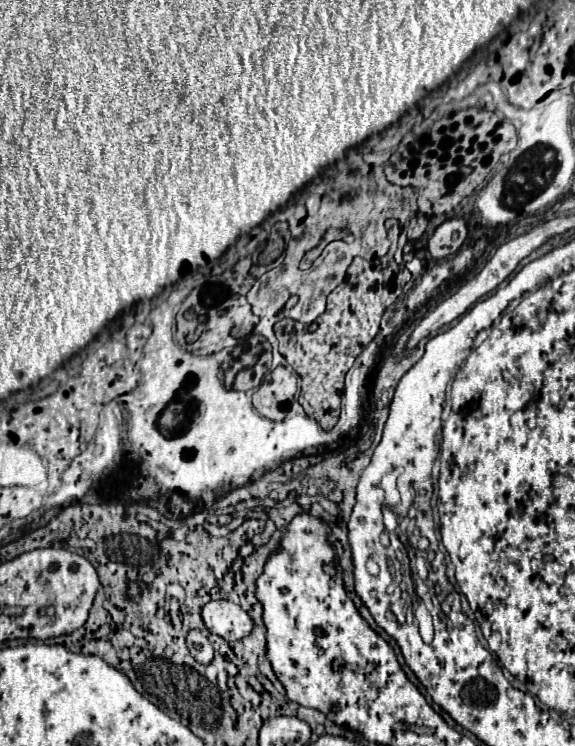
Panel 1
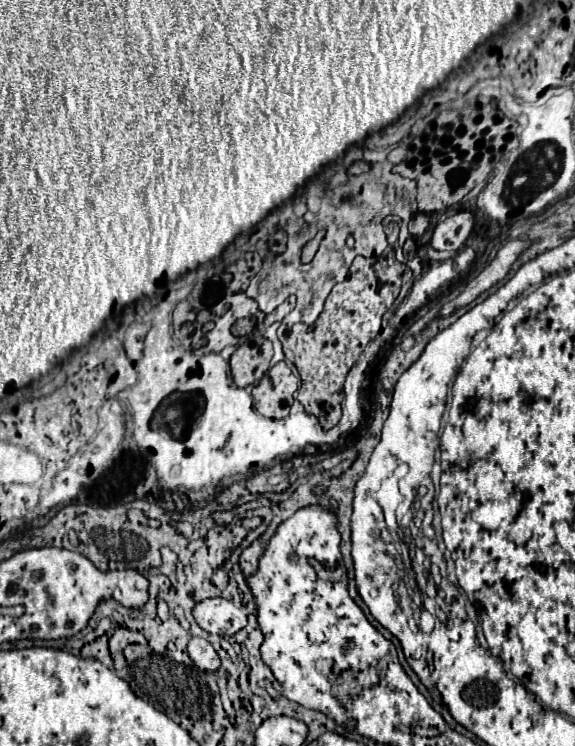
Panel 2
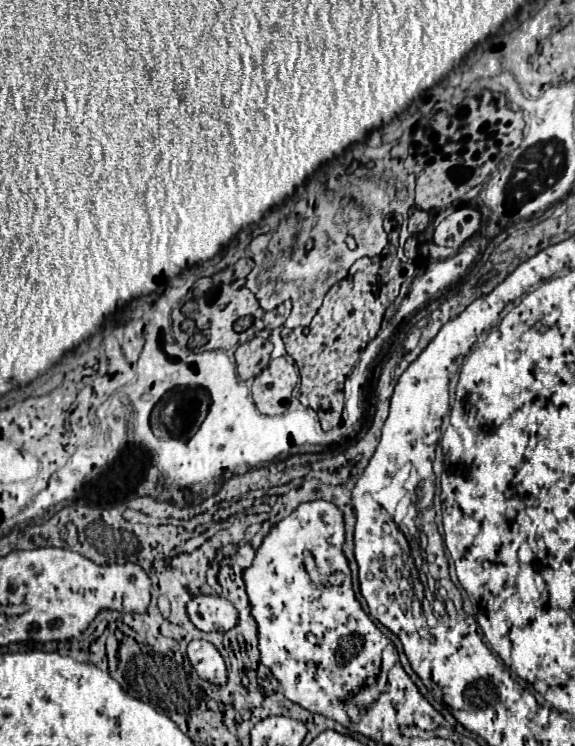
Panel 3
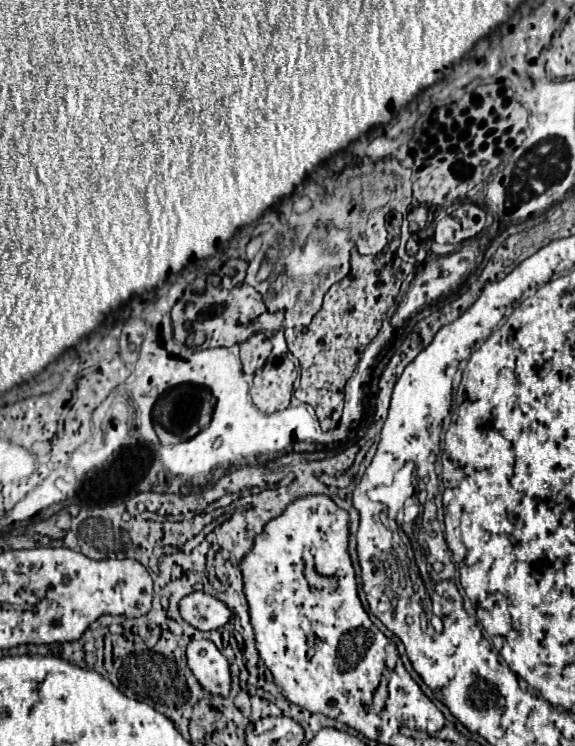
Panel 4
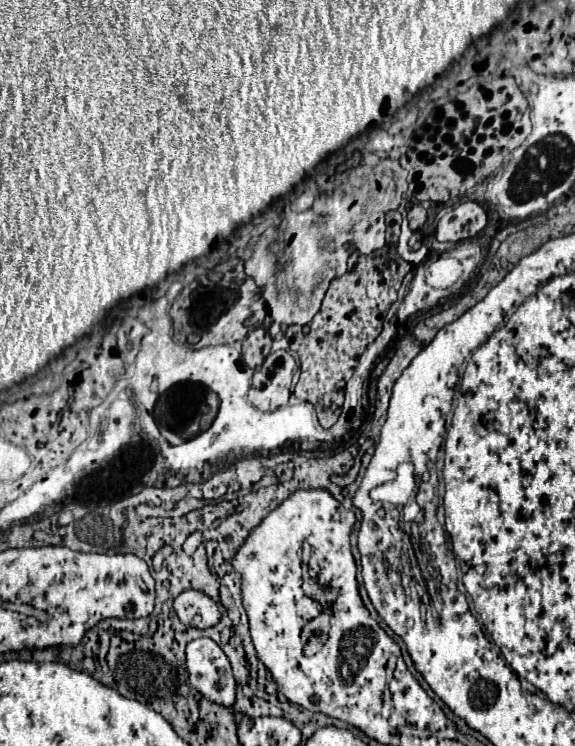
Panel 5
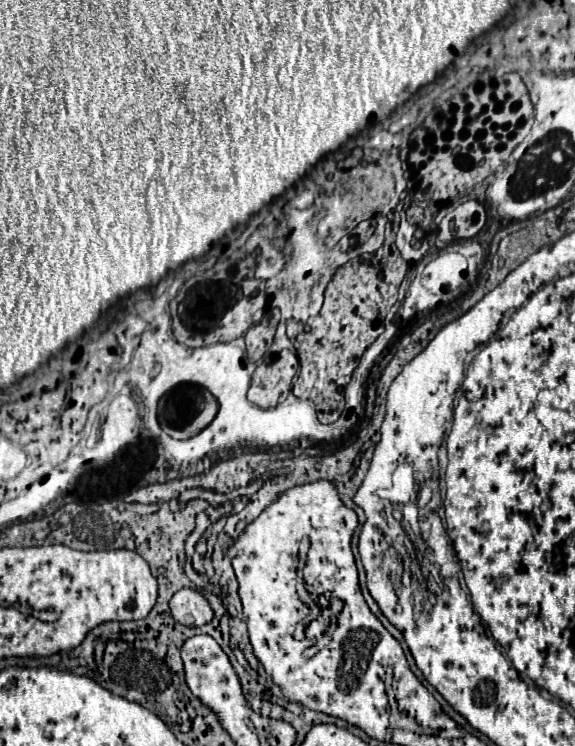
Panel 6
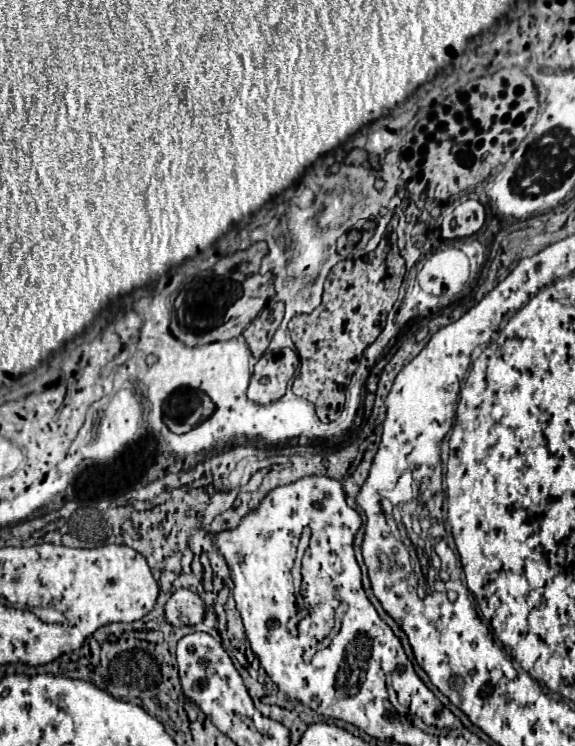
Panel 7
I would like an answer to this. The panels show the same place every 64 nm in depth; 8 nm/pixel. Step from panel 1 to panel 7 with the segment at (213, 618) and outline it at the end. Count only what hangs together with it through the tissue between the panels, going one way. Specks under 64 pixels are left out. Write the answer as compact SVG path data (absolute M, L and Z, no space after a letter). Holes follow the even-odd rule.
M176 590L164 606L166 622L172 626L192 626L204 618L204 602L192 590Z

